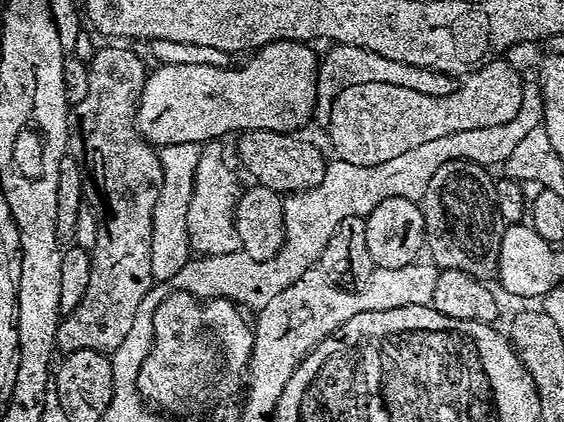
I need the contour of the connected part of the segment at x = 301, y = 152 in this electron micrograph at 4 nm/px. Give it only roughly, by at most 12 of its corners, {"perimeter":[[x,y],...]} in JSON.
{"perimeter":[[249,128],[239,167],[281,194],[324,180],[326,159],[300,134]]}

